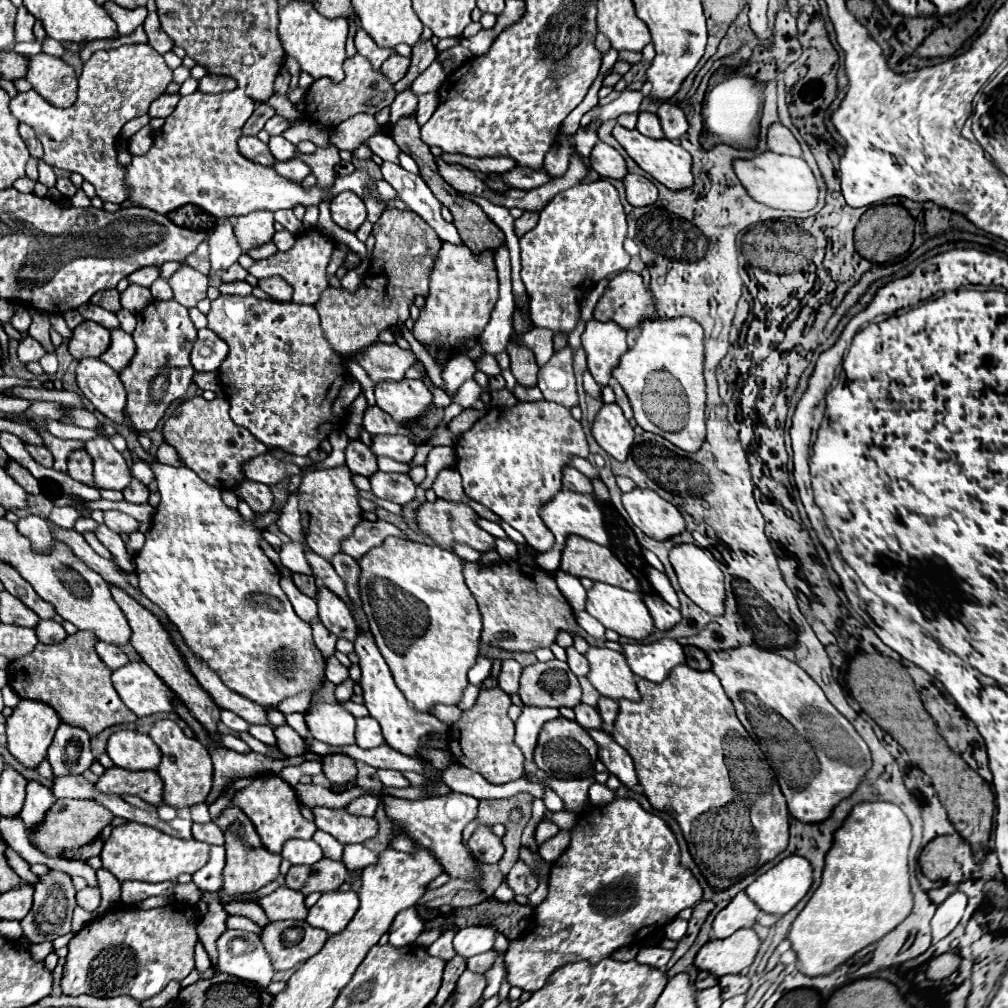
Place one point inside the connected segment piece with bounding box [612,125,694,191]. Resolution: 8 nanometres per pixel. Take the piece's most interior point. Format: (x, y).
(669, 163)

